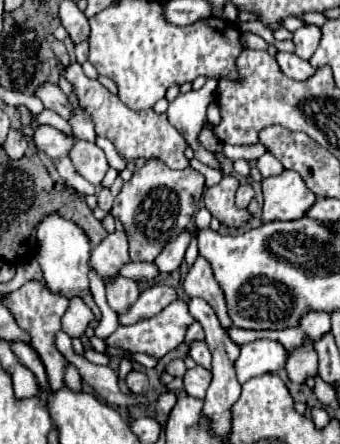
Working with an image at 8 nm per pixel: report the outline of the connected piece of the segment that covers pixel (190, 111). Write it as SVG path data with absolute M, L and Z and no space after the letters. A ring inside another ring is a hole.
M209 78L201 90L191 90L185 94L179 94L167 110L167 116L171 124L185 136L189 146L195 150L195 158L203 164L221 170L221 162L215 158L213 152L207 152L199 144L199 134L207 121L207 104L215 100L215 88L219 78Z

